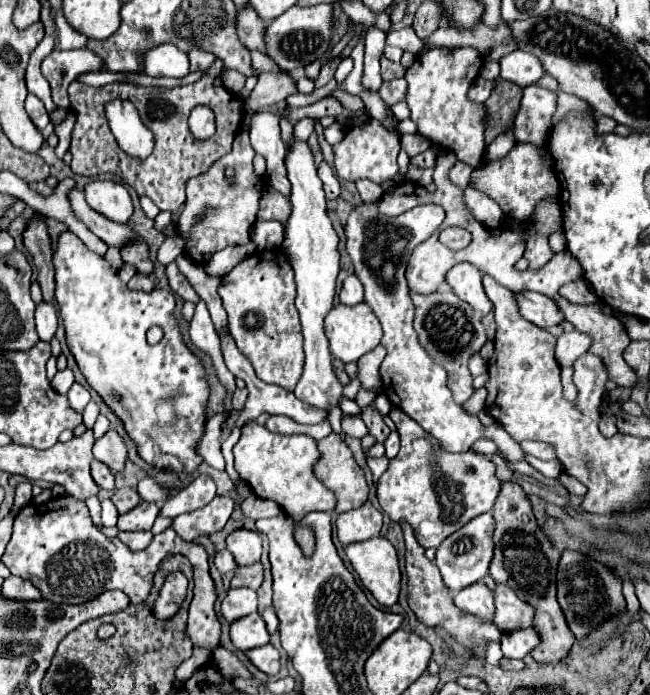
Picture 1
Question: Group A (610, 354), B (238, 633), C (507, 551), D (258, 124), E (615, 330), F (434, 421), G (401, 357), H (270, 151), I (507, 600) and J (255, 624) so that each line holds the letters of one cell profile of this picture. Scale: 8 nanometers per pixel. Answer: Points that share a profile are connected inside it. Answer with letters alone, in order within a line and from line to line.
A E
B J
C
D H
F G
I

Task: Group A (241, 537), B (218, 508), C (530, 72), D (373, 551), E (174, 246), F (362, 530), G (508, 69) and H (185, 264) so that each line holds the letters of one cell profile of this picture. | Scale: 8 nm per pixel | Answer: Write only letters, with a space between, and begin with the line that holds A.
A
B
C G
D
E
F
H

